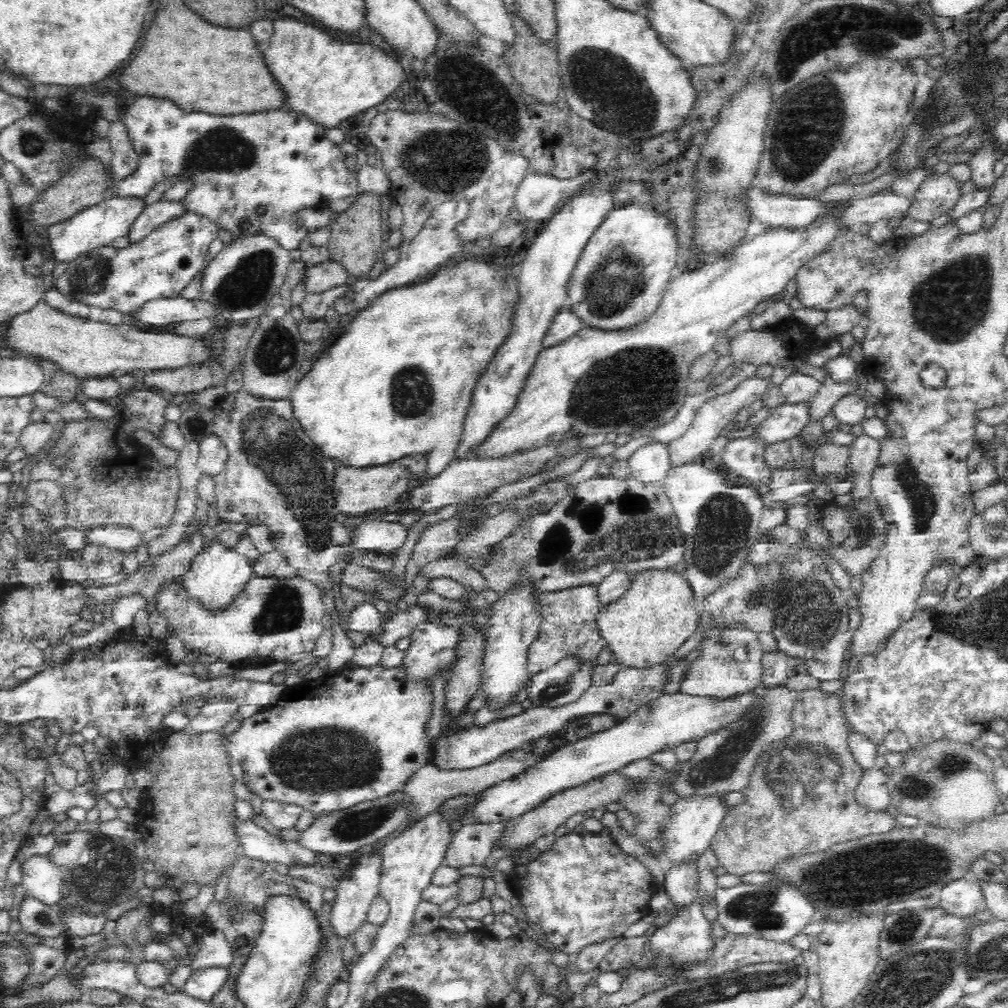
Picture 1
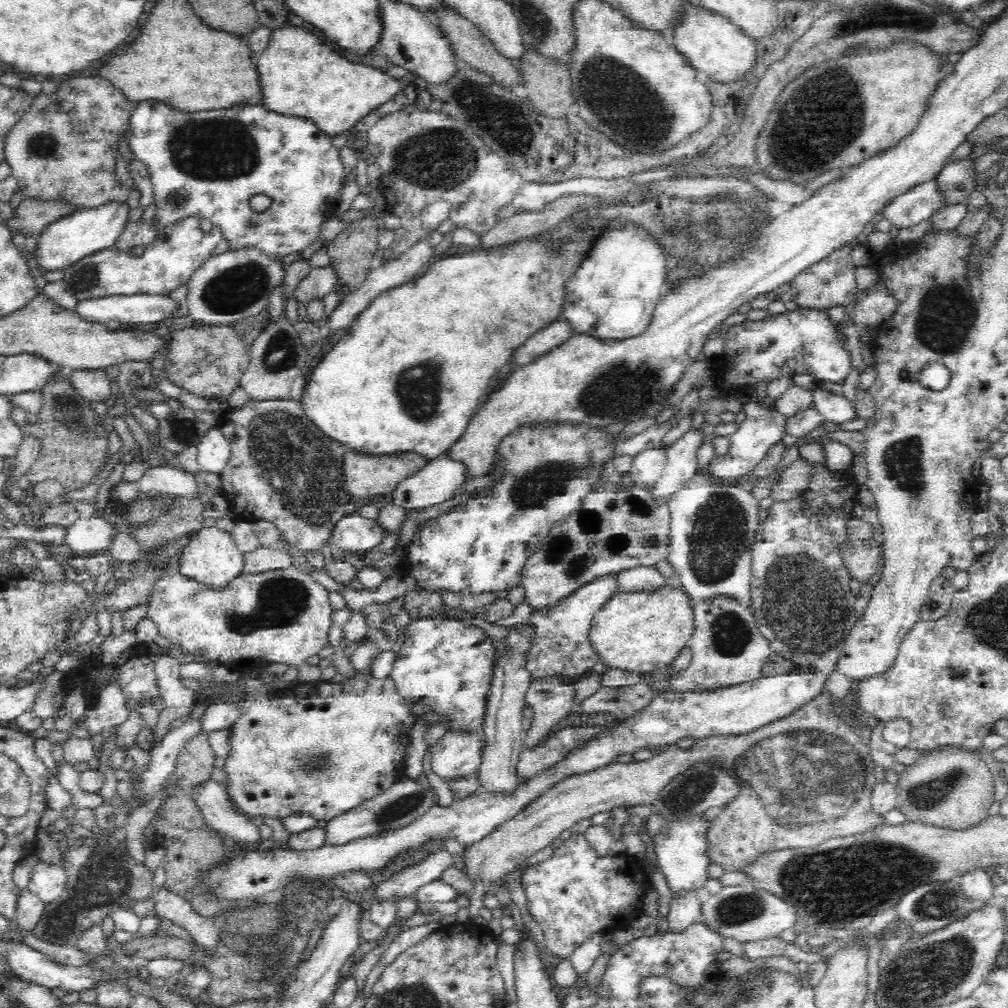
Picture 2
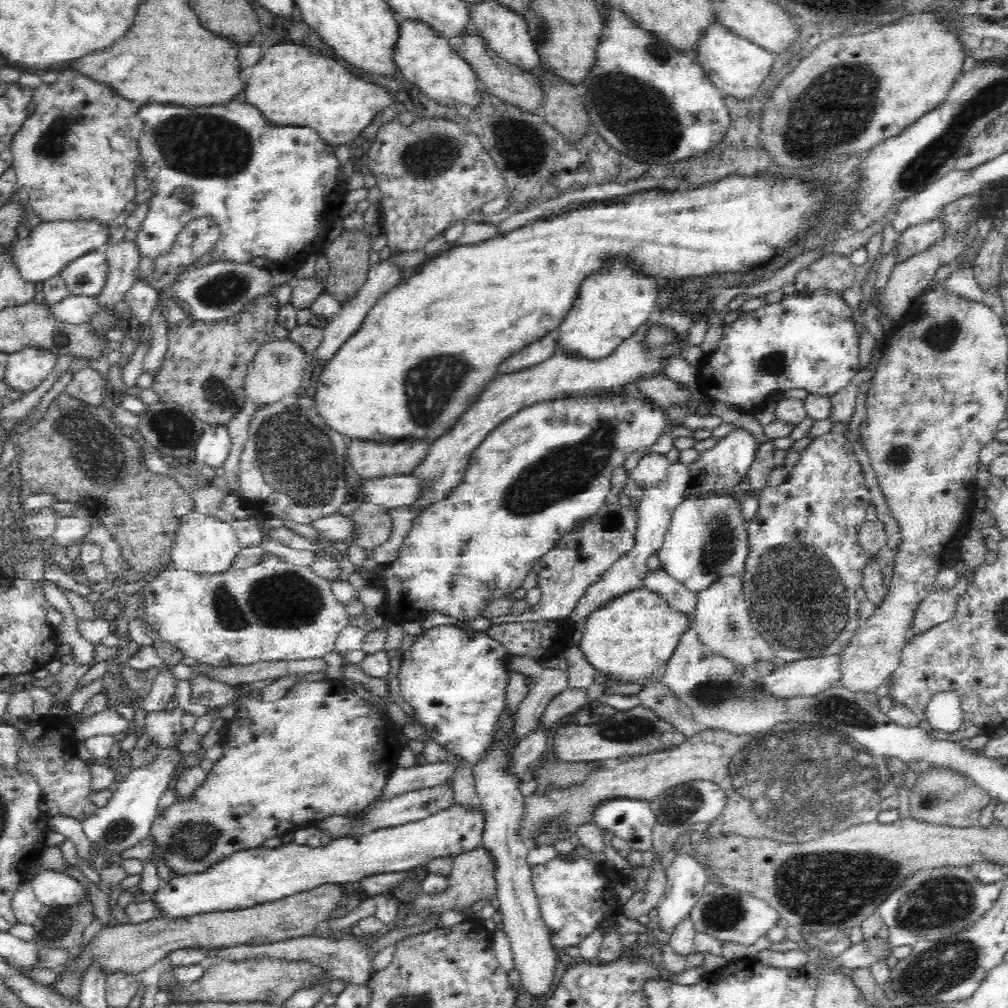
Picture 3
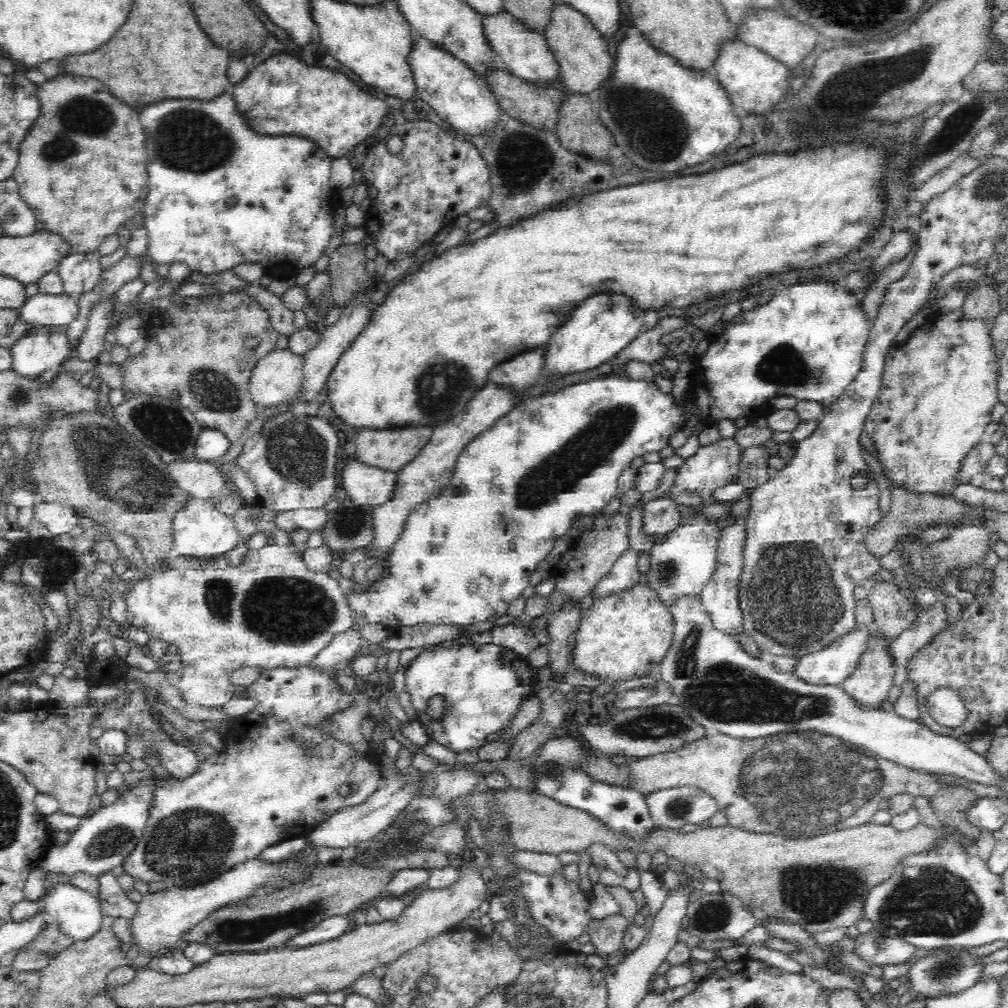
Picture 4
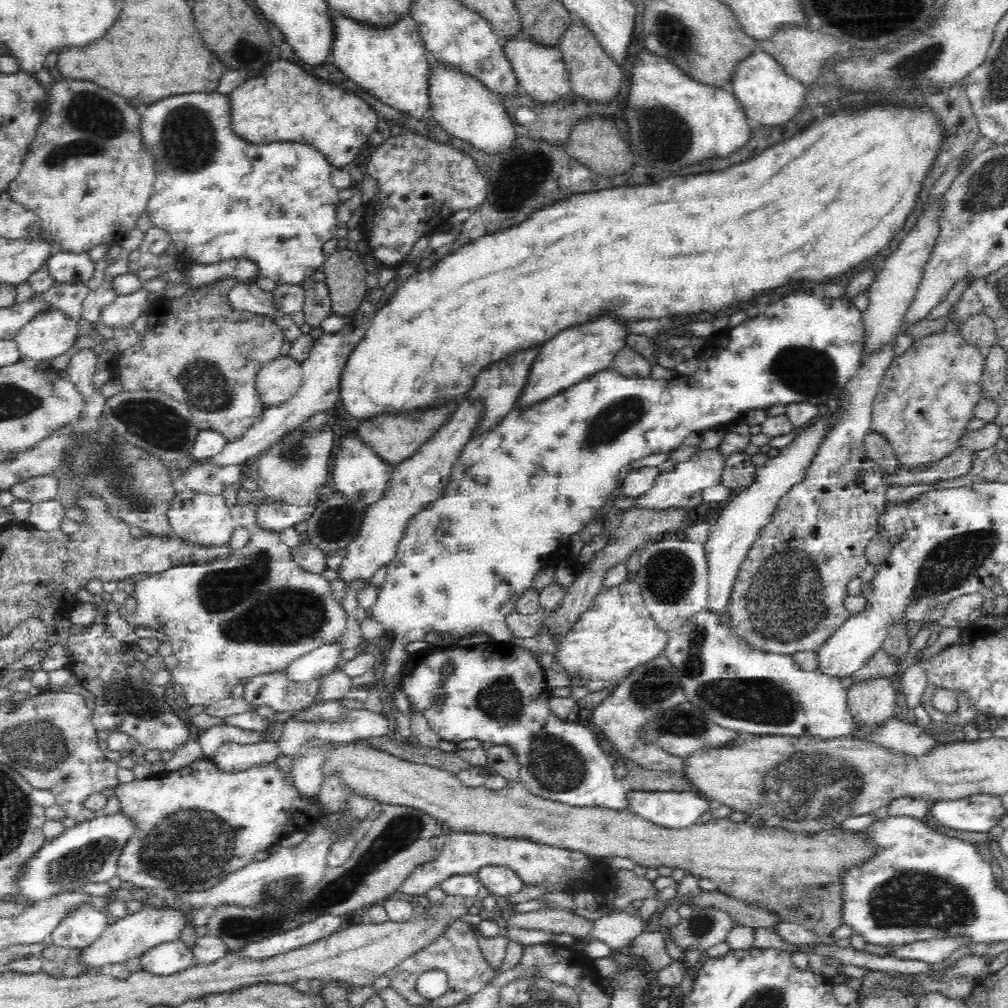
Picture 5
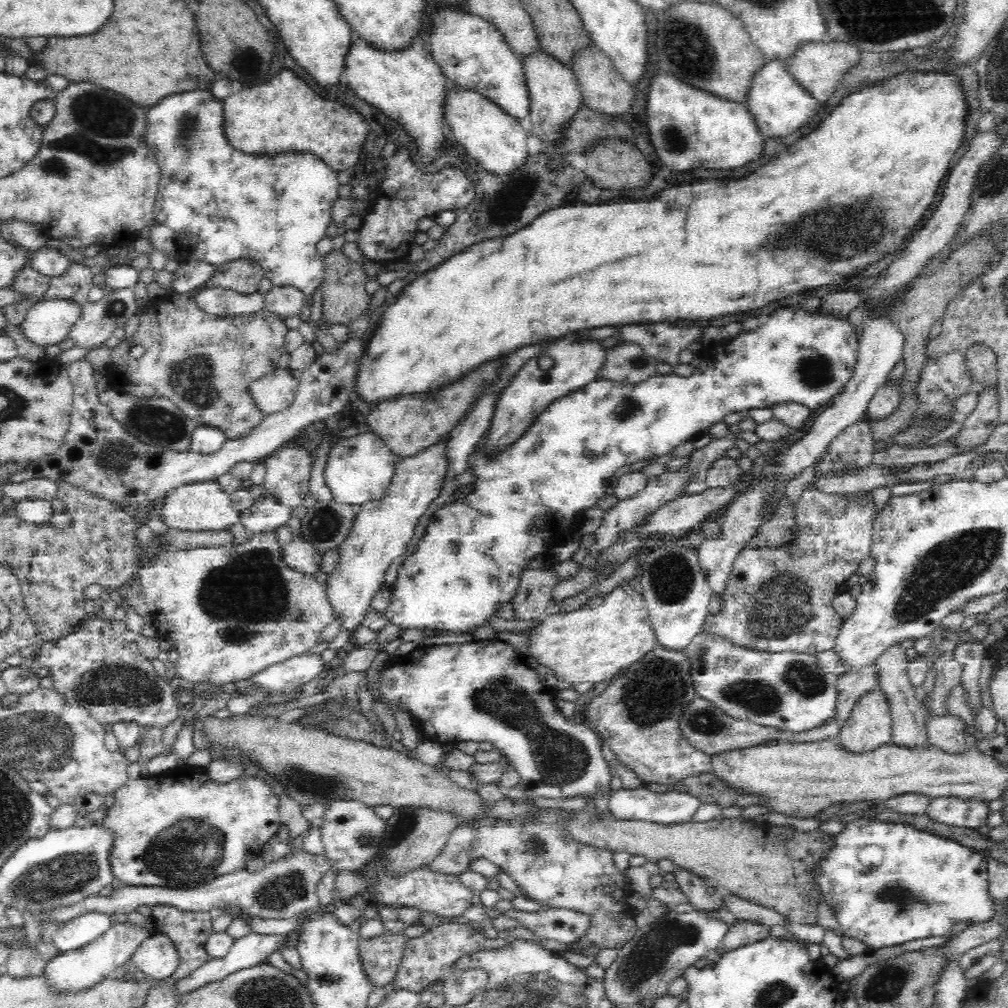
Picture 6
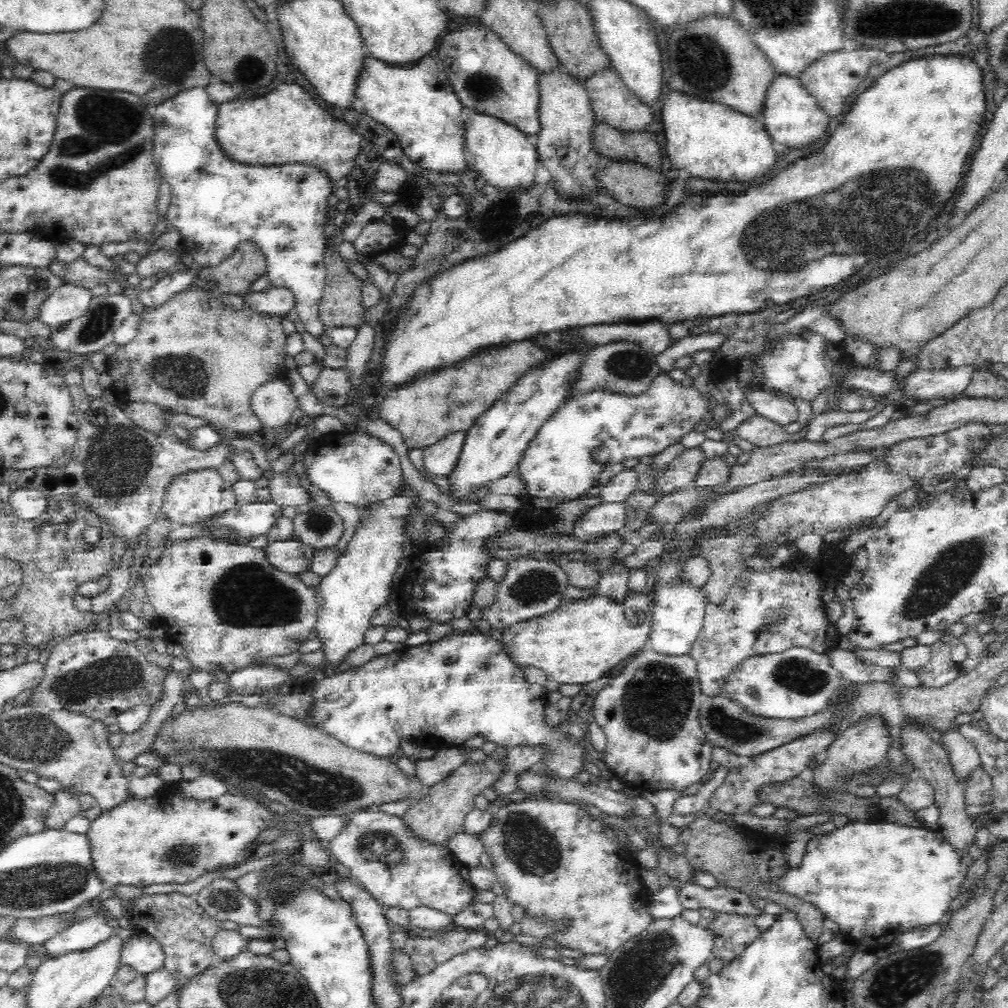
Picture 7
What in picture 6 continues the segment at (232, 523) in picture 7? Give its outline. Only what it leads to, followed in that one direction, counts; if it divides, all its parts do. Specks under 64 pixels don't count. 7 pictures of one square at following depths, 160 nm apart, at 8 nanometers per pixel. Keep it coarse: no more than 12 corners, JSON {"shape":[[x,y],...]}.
{"shape":[[266,494],[240,513],[248,533],[275,532],[292,509]]}

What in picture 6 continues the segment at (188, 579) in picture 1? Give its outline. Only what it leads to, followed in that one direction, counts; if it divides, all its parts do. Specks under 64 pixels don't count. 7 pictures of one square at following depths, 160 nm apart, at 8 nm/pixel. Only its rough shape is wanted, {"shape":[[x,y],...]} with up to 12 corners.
{"shape":[[216,480],[168,491],[169,530],[232,530],[240,523]]}

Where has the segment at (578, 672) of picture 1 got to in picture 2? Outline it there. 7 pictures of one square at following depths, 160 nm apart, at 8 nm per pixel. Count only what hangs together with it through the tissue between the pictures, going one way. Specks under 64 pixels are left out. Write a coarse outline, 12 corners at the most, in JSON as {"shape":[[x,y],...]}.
{"shape":[[561,675],[534,677],[524,746],[535,747],[576,705]]}

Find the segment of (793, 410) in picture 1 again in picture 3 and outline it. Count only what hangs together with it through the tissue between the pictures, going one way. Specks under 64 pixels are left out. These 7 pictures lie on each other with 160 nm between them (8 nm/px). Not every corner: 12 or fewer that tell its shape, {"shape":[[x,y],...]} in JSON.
{"shape":[[733,430],[689,465],[690,493],[736,491],[760,442]]}

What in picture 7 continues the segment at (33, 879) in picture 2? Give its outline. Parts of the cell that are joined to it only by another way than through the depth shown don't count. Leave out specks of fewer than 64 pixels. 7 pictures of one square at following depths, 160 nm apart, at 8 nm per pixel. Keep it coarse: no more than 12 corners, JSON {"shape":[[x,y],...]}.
{"shape":[[94,914],[57,932],[40,949],[54,958],[90,950],[113,934]]}

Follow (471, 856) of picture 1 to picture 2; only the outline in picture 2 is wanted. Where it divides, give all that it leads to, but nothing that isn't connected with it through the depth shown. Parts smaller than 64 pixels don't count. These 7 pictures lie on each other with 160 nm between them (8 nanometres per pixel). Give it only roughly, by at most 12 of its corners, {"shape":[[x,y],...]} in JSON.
{"shape":[[434,851],[376,886],[374,902],[412,896],[426,884],[466,859]]}

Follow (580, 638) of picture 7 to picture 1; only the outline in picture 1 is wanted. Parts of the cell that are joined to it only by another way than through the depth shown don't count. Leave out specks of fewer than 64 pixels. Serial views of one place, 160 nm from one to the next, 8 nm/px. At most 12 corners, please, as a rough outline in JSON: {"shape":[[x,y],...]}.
{"shape":[[633,573],[596,624],[620,664],[650,668],[694,634],[683,573]]}

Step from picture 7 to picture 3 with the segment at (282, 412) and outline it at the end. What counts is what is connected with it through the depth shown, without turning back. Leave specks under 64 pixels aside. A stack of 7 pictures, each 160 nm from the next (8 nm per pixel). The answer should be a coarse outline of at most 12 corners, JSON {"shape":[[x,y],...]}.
{"shape":[[289,337],[264,341],[248,362],[246,398],[292,400],[309,354]]}

